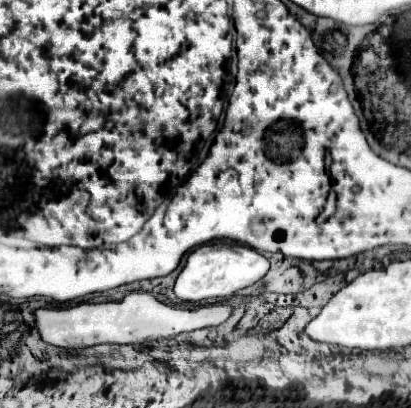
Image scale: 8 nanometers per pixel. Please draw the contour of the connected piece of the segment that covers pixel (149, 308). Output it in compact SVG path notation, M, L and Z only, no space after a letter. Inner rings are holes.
M131 292L121 302L107 304L75 304L61 310L37 310L35 324L45 342L61 348L87 348L95 344L141 344L147 340L167 340L183 332L213 328L231 316L229 304L211 304L195 310L171 308L147 292Z

